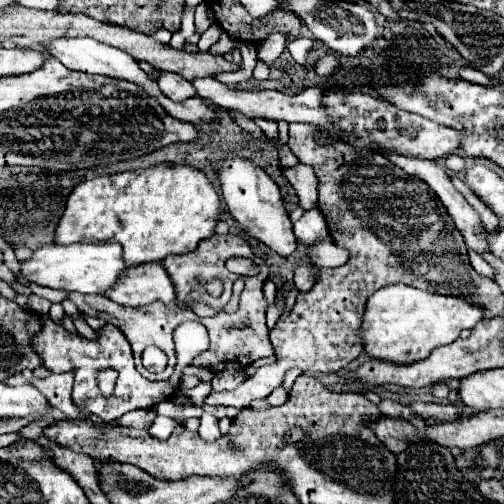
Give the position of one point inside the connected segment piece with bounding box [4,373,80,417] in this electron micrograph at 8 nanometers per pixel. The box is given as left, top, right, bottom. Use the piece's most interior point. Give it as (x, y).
(57, 388)

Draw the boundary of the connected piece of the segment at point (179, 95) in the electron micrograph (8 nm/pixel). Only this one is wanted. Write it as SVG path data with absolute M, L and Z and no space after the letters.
M162 71L160 77L158 77L158 87L164 95L168 95L168 99L176 101L176 103L182 103L184 99L190 99L190 97L196 97L196 91L192 87L190 81L186 81L184 77L176 75L176 73L168 73L168 71Z

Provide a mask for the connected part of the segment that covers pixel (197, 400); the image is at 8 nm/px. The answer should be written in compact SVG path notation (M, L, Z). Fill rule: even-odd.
M201 382L193 389L187 390L186 395L191 399L194 405L201 407L204 405L204 399L208 397L211 391L212 386L210 382Z

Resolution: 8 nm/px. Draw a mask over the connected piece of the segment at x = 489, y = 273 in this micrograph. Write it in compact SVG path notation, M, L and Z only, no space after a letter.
M470 251L468 255L470 255L470 263L472 263L472 267L474 267L478 273L482 273L482 275L486 275L486 277L494 277L492 267L490 267L490 265L488 265L476 251Z

